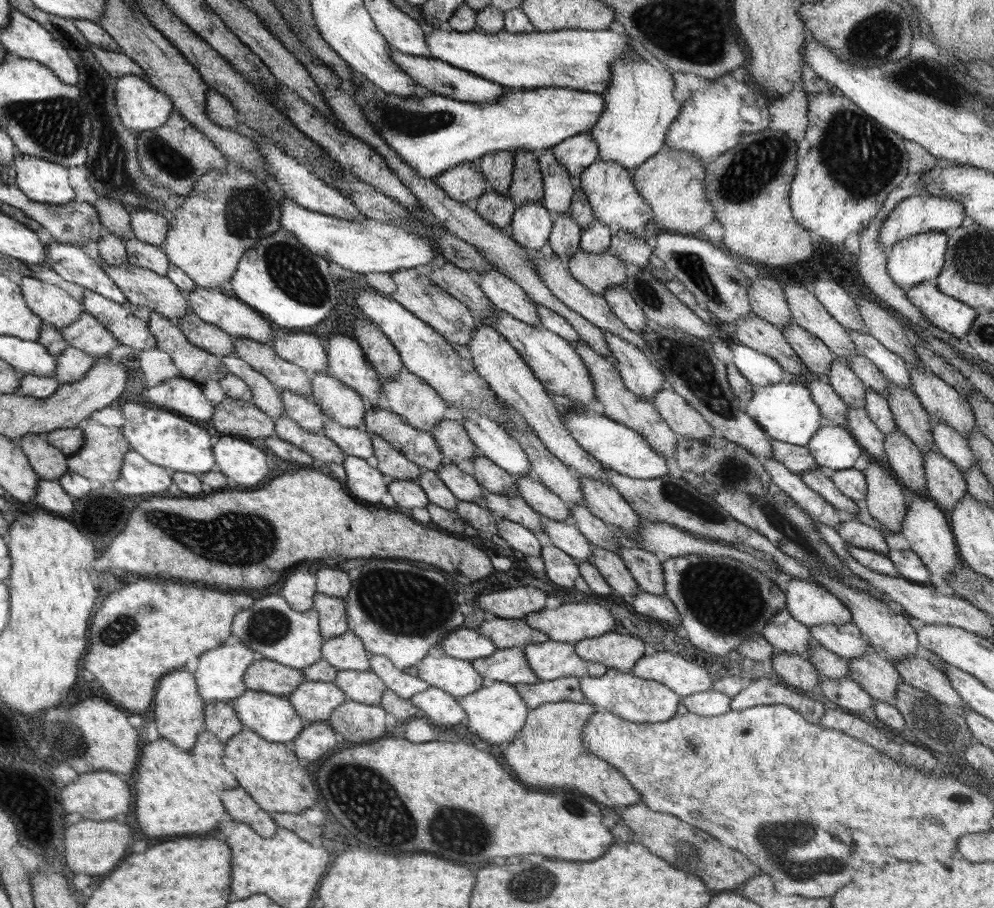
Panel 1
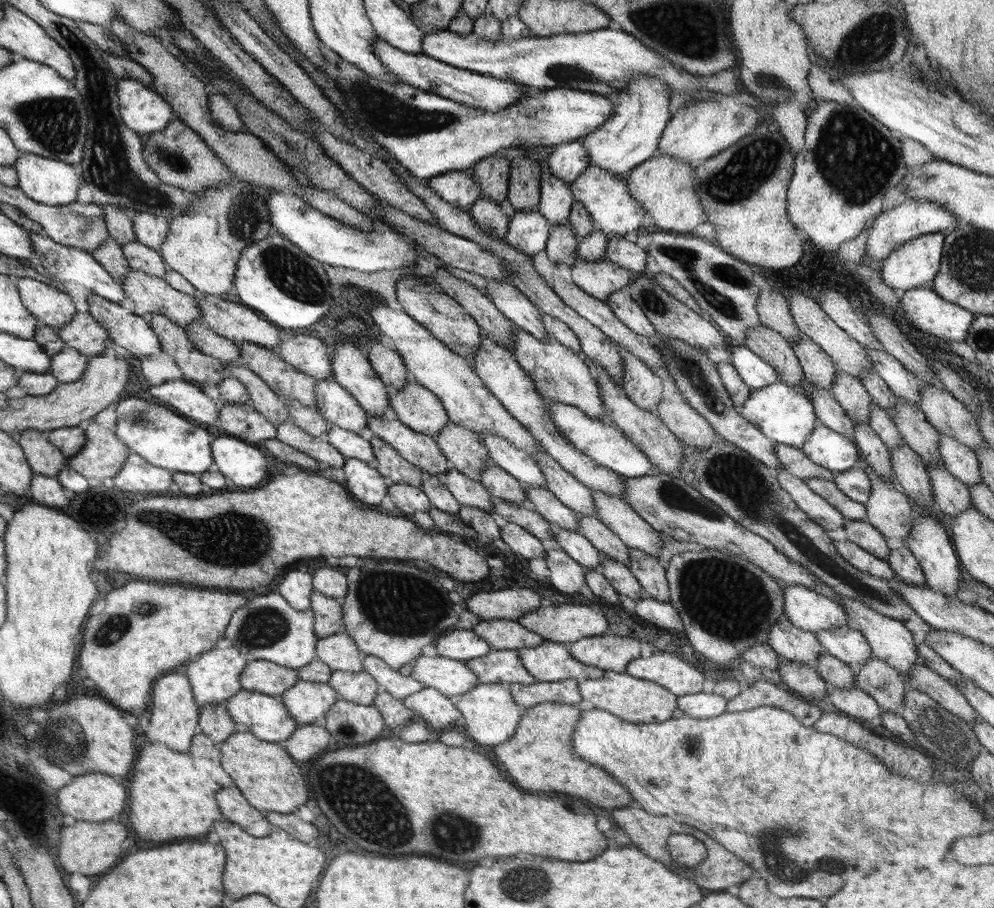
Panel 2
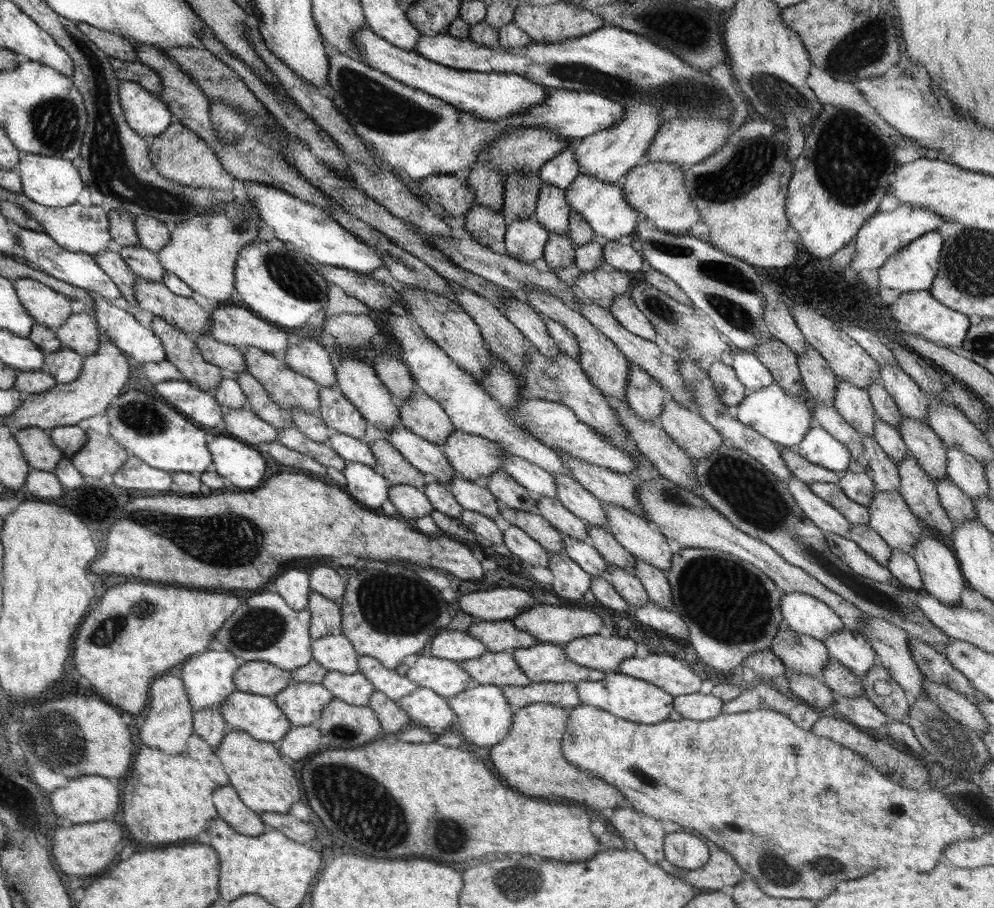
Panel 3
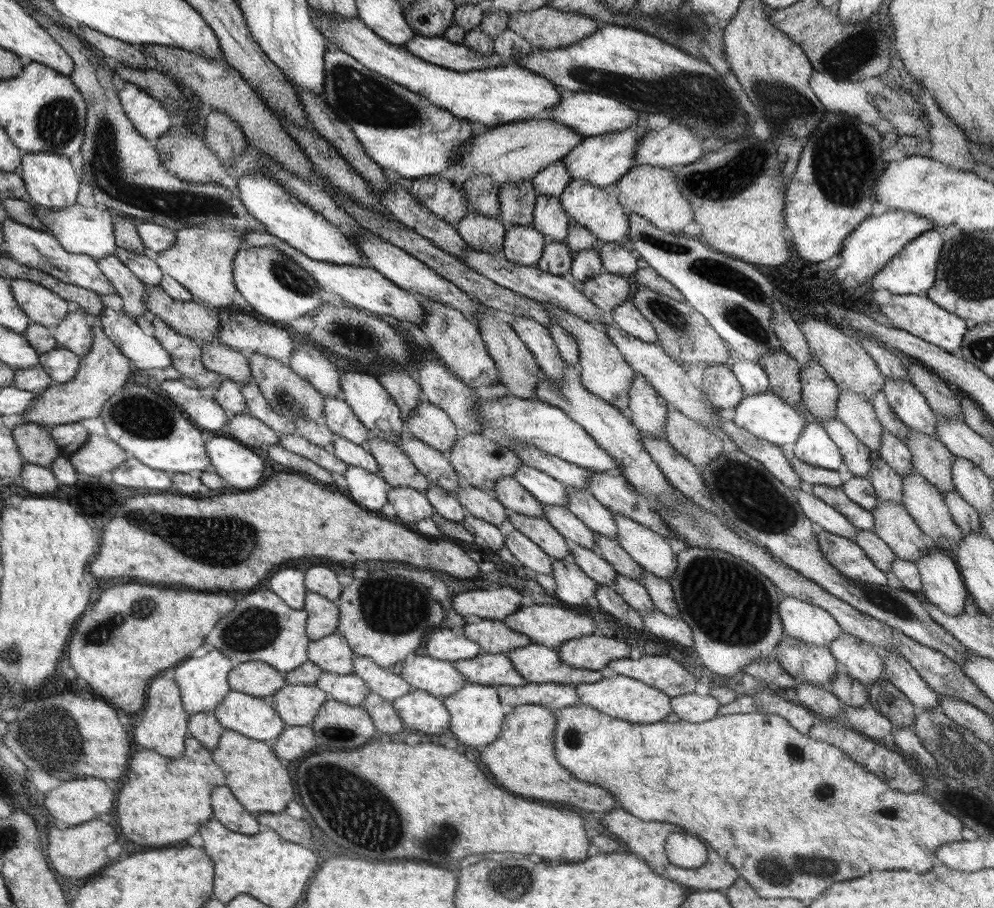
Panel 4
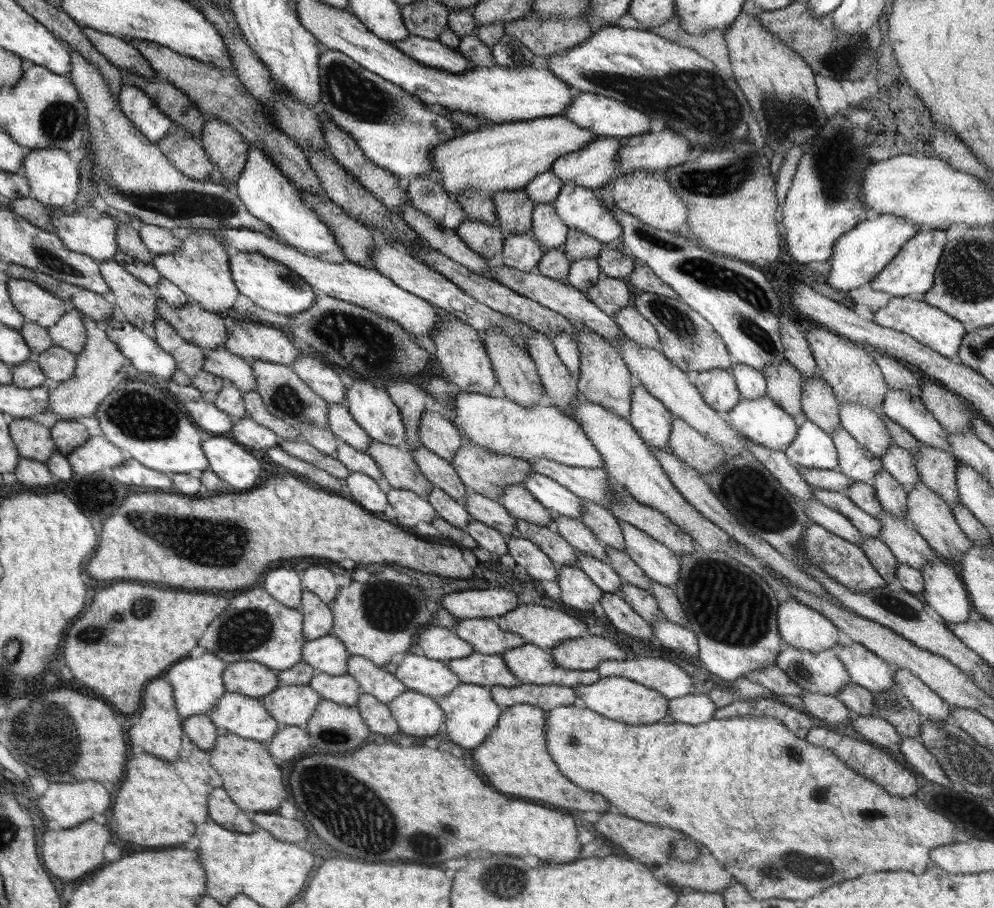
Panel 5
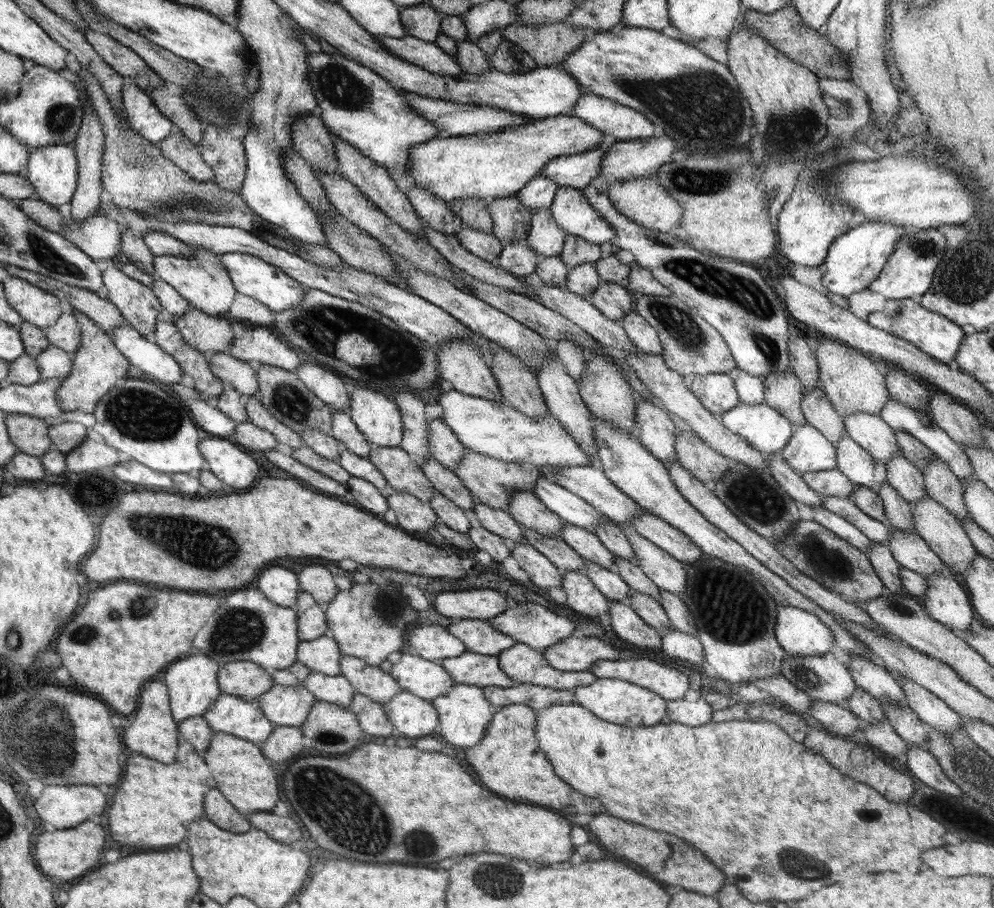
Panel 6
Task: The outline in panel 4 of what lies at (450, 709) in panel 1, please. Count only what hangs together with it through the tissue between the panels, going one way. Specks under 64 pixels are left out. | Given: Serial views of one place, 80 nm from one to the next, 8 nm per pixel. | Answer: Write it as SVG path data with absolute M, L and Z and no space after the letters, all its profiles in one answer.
M413 689L406 696L391 702L403 722L403 728L422 734L447 734L451 713L444 706L443 699Z

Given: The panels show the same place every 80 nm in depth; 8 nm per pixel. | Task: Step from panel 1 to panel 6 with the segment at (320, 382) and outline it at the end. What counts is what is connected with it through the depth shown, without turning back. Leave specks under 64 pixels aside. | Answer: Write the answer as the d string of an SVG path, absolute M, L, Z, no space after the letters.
M336 410L333 418L331 437L338 439L341 447L346 447L355 456L369 459L372 444L366 440L365 434L358 430L348 411Z

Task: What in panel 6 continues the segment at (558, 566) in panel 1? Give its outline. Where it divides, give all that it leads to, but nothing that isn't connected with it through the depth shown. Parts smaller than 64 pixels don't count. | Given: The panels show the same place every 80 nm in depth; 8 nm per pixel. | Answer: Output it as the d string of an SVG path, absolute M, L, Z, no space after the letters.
M564 572L561 587L566 593L566 604L574 612L598 619L601 614L609 612L609 601L584 572Z

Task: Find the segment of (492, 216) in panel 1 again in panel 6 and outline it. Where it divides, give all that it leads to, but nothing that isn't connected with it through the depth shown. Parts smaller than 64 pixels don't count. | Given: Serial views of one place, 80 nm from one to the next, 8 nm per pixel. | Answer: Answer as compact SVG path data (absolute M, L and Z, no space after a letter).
M465 225L456 234L456 237L468 252L492 264L497 263L499 254L504 247L503 243L491 232L480 232L475 228L470 228Z

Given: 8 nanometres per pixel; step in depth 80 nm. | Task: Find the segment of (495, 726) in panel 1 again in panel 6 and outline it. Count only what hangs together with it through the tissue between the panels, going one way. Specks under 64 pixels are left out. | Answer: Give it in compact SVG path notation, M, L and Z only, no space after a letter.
M455 684L442 696L433 698L436 710L439 711L439 728L436 736L442 736L446 742L458 748L470 748L483 741L487 734L487 726L491 724L492 717L499 708L487 701L483 694L483 687Z

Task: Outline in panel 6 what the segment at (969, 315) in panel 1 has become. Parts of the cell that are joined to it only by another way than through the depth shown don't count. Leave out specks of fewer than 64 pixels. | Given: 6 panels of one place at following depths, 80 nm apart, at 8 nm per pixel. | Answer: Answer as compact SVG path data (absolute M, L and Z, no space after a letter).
M917 299L887 300L882 310L872 311L865 321L888 334L907 340L942 364L954 363L956 353L965 337L960 325L954 324L937 312L926 310Z

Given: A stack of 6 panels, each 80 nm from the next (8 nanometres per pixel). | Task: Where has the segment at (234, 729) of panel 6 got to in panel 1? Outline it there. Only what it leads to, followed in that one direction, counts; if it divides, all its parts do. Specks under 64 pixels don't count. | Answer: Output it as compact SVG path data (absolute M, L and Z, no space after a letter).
M246 690L242 697L235 698L233 709L244 728L250 728L260 734L268 742L290 743L299 737L306 728L302 715L295 710L288 696L268 694L264 691Z

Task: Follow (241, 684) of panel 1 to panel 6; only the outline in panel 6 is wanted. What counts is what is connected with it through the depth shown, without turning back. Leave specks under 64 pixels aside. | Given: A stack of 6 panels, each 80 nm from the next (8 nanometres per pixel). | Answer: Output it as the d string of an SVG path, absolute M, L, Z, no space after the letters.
M197 654L168 666L162 681L170 691L171 711L176 722L203 716L215 704L215 700L222 693L218 683L218 672L222 665L222 662L216 662L206 654Z

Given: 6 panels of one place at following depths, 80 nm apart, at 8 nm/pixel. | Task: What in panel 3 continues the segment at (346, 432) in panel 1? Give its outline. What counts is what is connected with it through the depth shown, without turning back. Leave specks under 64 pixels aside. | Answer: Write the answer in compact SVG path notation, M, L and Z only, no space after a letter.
M336 431L326 444L338 456L342 457L346 463L356 462L374 470L379 470L376 458L373 456L373 452L368 443Z

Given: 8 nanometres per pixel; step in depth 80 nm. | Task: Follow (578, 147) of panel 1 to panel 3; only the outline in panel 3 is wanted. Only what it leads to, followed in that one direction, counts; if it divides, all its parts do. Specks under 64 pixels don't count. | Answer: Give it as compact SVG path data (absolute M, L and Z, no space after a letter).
M574 139L568 148L562 153L551 158L543 168L539 170L538 175L542 178L542 186L551 184L560 190L568 188L572 181L581 174L578 163L575 161L575 148L580 144L580 139Z

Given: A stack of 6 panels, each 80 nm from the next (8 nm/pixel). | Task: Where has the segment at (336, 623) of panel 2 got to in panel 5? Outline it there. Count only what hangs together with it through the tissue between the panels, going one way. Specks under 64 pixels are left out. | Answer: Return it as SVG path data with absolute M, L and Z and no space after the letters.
M305 593L299 610L305 615L303 634L307 641L326 637L334 628L334 611L320 599L320 596Z

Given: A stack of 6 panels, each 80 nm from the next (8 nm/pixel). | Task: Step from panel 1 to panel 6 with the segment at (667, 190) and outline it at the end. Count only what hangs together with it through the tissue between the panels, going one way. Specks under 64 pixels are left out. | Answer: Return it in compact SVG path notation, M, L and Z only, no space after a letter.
M656 174L646 178L632 180L619 180L609 185L609 199L612 206L626 218L650 230L670 233L672 229L680 226L683 208L676 202L670 193L657 181Z

